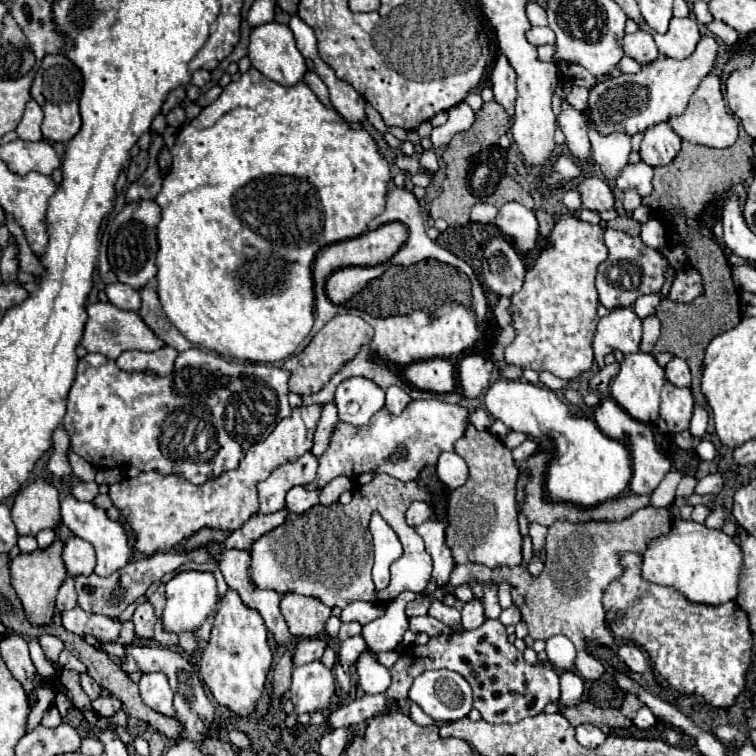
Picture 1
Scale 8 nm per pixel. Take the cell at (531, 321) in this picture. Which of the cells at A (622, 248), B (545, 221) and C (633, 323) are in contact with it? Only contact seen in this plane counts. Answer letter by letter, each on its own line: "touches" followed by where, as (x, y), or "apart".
A: touches (606, 247)
B: touches (551, 230)
C: touches (593, 339)

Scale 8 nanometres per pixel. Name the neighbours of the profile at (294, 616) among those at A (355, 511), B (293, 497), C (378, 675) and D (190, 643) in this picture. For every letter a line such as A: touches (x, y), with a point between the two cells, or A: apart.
A: touches (309, 596)
B: apart
C: apart
D: apart

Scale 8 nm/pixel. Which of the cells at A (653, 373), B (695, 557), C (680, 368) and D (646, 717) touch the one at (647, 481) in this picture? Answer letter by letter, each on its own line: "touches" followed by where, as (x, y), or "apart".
A: touches (626, 412)
B: apart
C: apart
D: apart

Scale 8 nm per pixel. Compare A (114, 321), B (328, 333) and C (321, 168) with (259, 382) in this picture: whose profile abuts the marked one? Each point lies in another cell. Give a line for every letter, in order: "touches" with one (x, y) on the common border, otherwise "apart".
A: touches (102, 354)
B: touches (289, 377)
C: touches (235, 360)

